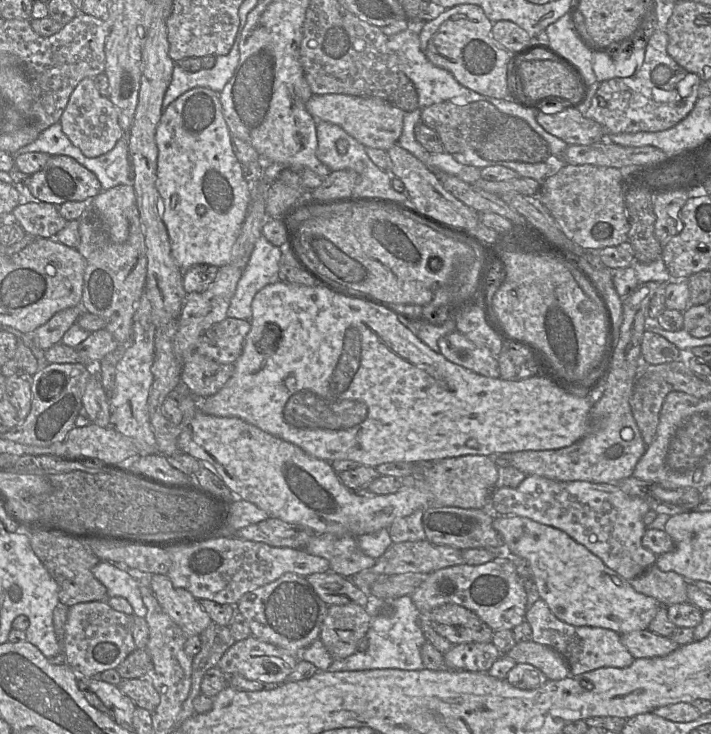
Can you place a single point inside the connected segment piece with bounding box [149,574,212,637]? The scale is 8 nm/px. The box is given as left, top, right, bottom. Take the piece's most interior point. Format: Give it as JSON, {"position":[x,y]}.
{"position":[184,609]}

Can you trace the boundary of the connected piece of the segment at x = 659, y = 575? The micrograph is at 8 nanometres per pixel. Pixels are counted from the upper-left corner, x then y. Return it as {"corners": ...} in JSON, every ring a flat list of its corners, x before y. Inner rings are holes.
{"corners":[[656,564,630,580,630,584,635,591,655,598,665,607,688,601,687,582,676,572,659,570]]}

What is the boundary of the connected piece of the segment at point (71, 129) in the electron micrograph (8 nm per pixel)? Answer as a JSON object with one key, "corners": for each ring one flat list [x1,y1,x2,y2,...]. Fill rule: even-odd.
{"corners":[[93,78,82,79,72,92,60,118,63,133,84,156,97,158,110,152,124,135,118,122,118,111,109,97,102,96]]}

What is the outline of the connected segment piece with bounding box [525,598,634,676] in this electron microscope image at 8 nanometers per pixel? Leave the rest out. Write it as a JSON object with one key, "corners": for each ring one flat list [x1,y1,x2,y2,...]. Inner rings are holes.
{"corners":[[541,598,527,609,525,620,532,628,532,641,561,654,566,659,572,676,604,667,626,668,634,661,618,633,606,628,567,624,559,620]]}

